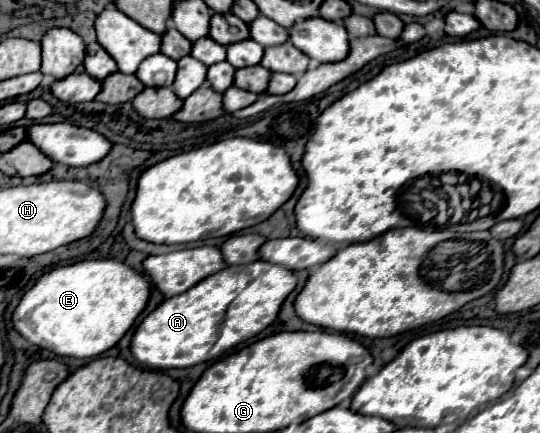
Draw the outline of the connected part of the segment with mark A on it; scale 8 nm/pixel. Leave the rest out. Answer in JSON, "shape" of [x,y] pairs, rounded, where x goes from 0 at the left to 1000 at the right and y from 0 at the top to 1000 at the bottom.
{"shape":[[[491,600],[461,614],[420,614],[343,679],[320,684],[287,711],[254,758],[243,785],[243,813],[269,850],[294,855],[350,850],[398,831],[502,753],[528,688],[546,665],[550,642],[528,614],[506,614]]]}

